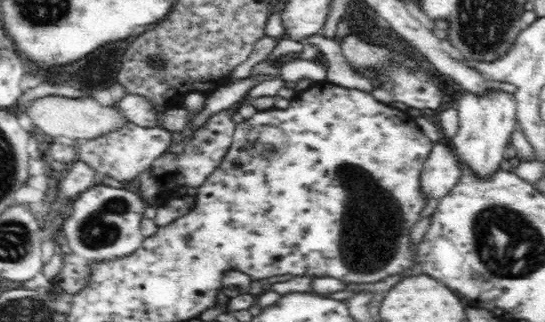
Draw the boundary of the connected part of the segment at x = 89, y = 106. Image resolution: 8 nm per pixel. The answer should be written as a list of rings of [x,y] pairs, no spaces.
[[[57,95],[39,97],[39,99],[35,99],[27,105],[24,113],[32,119],[33,125],[40,129],[39,131],[44,132],[49,137],[59,139],[63,135],[63,137],[69,137],[69,139],[80,142],[109,133],[109,131],[125,125],[128,121],[115,104],[103,106],[90,96],[78,99],[68,99]]]

